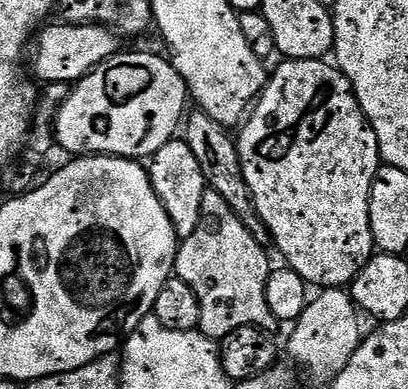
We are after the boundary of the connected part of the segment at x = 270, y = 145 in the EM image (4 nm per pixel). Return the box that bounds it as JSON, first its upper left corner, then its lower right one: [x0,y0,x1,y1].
[237,58,381,288]

